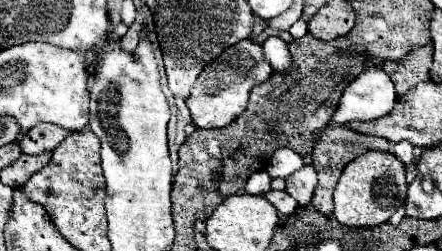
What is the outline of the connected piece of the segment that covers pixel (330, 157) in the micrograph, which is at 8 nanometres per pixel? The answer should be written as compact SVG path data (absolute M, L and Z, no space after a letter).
M327 126L323 132L317 134L317 144L313 148L313 166L317 170L317 176L319 176L319 184L315 188L315 194L313 194L313 200L311 200L311 206L313 210L325 214L325 216L331 216L333 214L333 190L335 190L335 184L343 172L343 168L355 160L357 156L369 152L369 150L377 150L377 152L391 152L391 142L387 142L385 138L377 138L377 136L365 136L365 134L359 134L359 132L353 132L345 126Z

